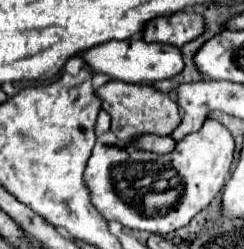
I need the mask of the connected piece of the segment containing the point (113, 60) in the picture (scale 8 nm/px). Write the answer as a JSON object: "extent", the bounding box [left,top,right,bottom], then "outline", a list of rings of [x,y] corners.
{"extent":[80,38,182,82],"outline":[[[130,38],[130,40],[110,40],[96,48],[90,48],[80,54],[86,62],[86,66],[94,74],[106,74],[110,80],[122,80],[122,82],[156,82],[164,78],[172,78],[182,70],[182,56],[176,46],[170,44],[148,44],[142,38]]]}

